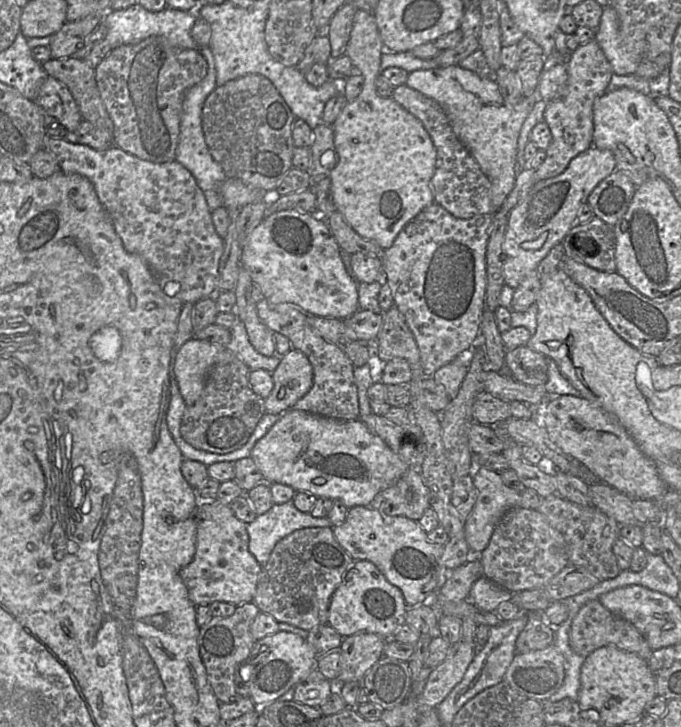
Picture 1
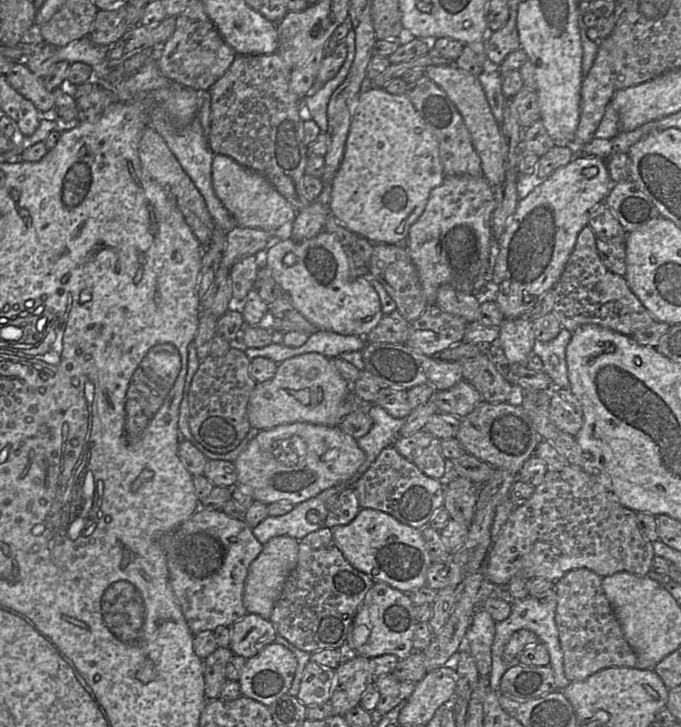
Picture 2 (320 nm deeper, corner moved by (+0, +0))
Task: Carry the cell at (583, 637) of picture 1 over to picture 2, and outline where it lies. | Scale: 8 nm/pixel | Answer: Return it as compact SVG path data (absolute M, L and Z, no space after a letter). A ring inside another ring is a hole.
M586 568L568 572L555 582L555 623L563 653L563 668L570 682L582 681L610 667L635 668L637 656L624 637L615 612L604 594L602 578Z

